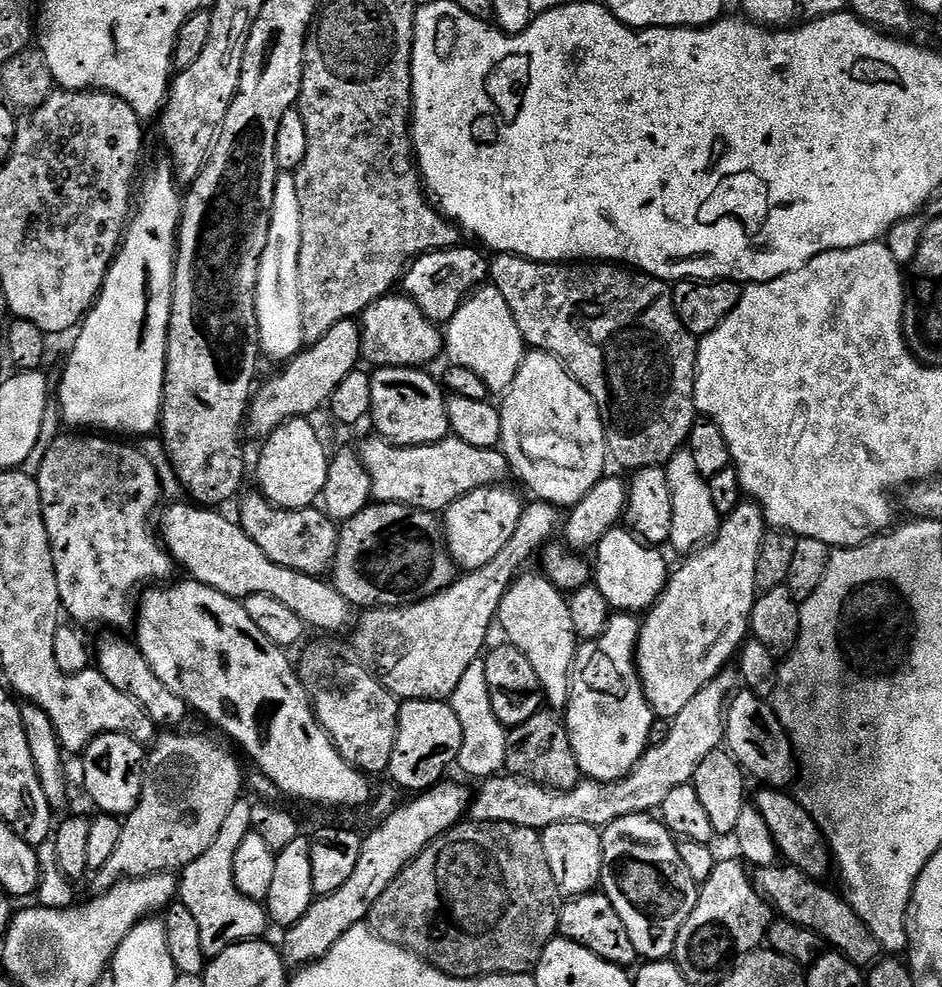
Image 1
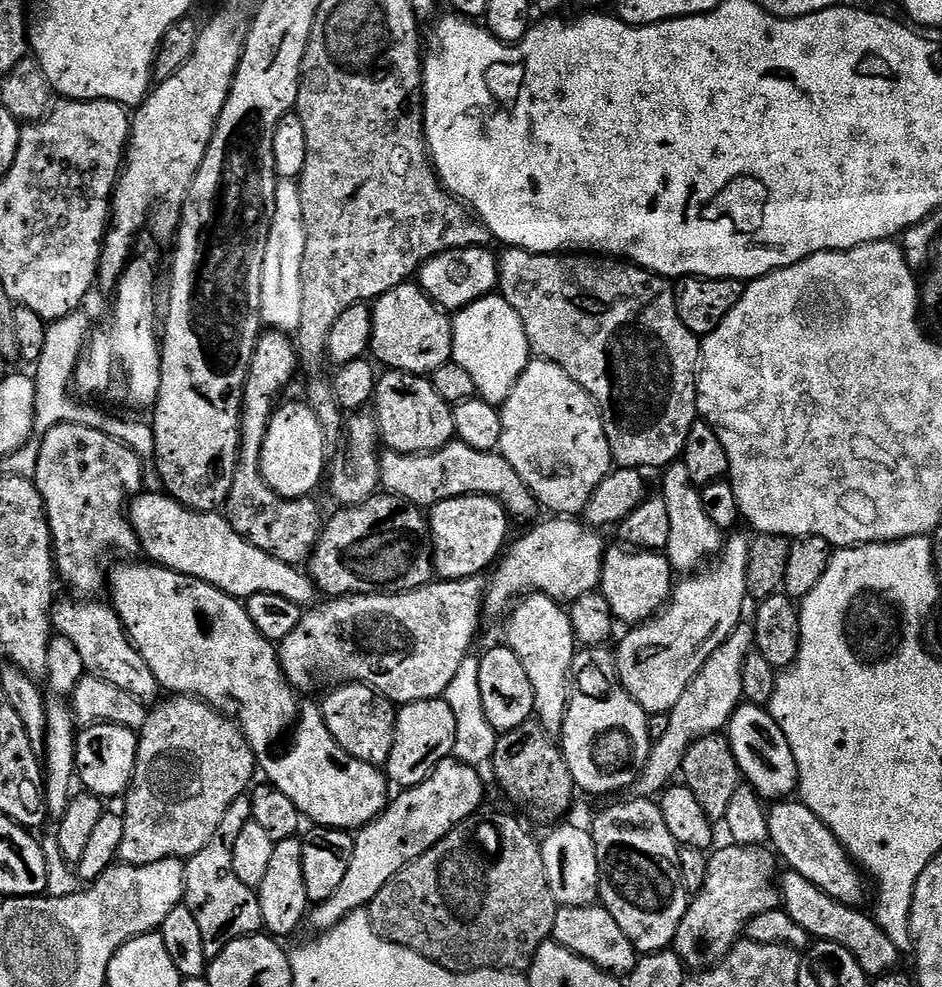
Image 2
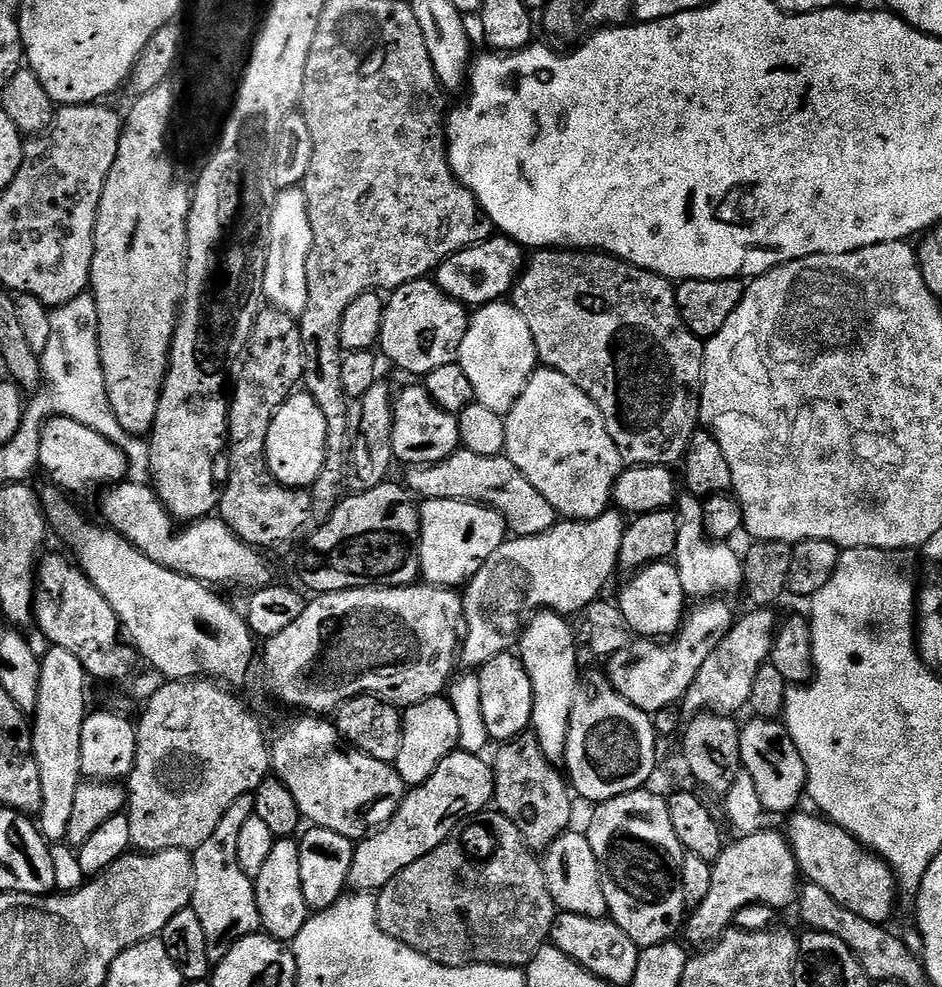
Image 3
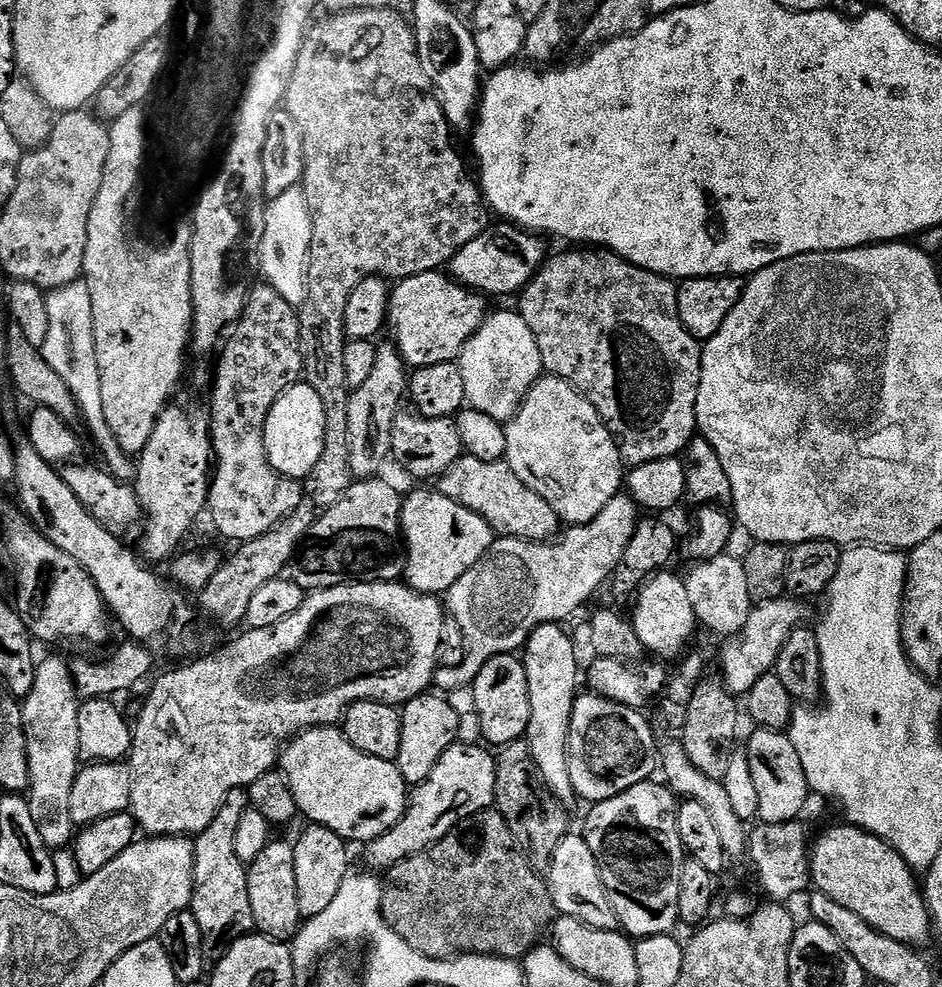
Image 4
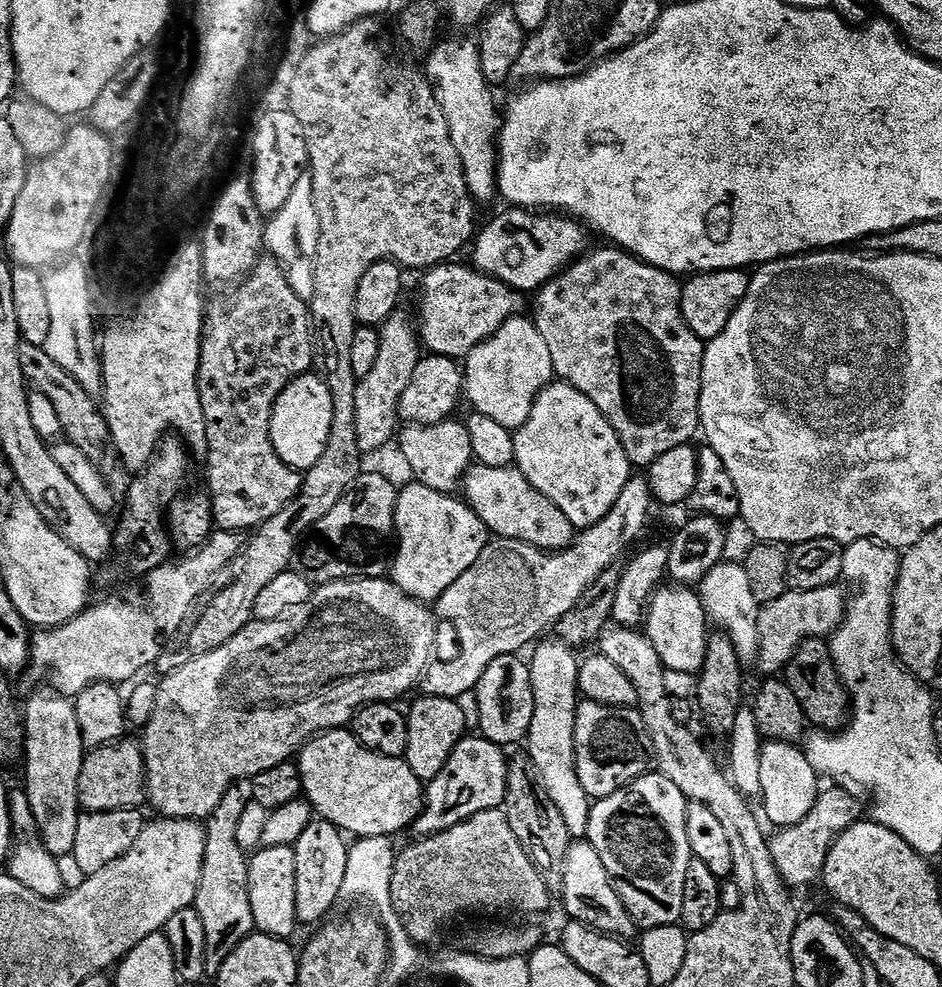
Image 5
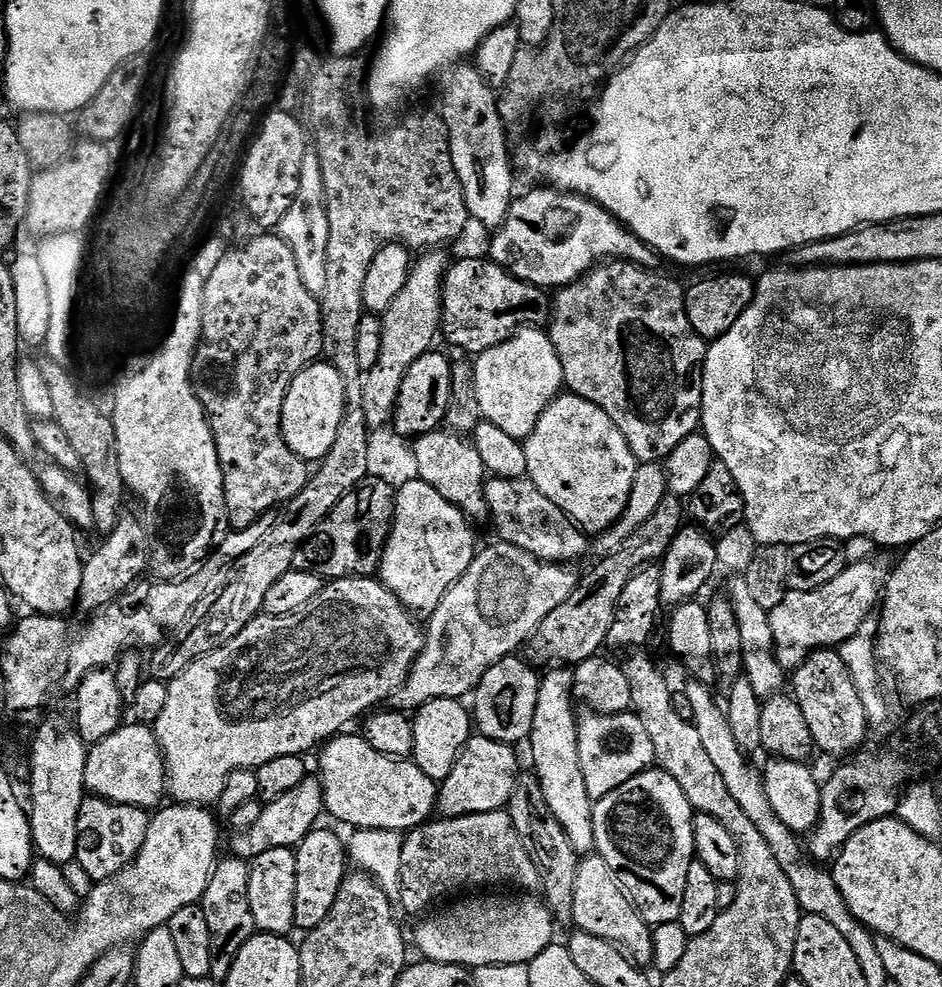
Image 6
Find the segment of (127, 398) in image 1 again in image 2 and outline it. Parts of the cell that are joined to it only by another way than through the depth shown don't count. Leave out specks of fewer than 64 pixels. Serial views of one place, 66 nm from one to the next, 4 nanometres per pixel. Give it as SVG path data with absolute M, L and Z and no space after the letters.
M137 255L125 268L120 282L114 289L116 301L112 304L112 320L108 320L100 329L91 333L82 359L77 362L74 388L77 393L85 392L92 398L95 392L104 392L112 384L112 371L120 367L124 371L124 384L128 387L128 396L136 404L155 405L160 385L160 340L158 339L158 312L156 316L156 264L148 256Z

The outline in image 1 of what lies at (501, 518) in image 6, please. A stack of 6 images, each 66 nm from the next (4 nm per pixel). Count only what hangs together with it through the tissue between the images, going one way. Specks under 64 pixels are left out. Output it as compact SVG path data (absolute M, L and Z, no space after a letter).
M371 434L360 444L359 463L364 465L372 483L372 500L382 504L405 504L411 508L420 508L424 512L443 513L458 498L479 488L495 485L505 475L509 475L508 459L503 451L496 448L479 448L470 446L470 442L462 442L454 435L433 444L419 444L409 448L401 448L399 444L391 444L379 434Z

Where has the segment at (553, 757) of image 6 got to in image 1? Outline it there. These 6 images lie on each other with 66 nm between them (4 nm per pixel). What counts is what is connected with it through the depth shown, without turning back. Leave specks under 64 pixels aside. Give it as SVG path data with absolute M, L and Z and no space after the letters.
M543 574L517 575L500 603L498 628L499 624L508 635L505 636L507 643L519 650L534 668L547 707L552 710L563 709L568 702L570 670L578 647L565 593Z

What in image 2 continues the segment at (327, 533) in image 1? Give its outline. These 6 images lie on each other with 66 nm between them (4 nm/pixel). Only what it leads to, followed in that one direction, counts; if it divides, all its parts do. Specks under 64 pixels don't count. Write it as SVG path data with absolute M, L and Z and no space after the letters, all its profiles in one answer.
M275 330L265 331L256 342L256 349L248 367L248 377L244 383L244 401L240 407L240 457L234 474L234 486L230 486L226 515L230 526L234 526L234 530L238 530L238 534L242 534L242 538L246 538L251 544L258 546L258 550L266 550L266 554L270 554L282 562L300 566L311 556L320 540L322 531L320 508L312 498L302 500L282 498L274 490L270 490L266 478L262 478L262 470L260 469L262 442L266 442L272 414L276 411L278 401L281 399L281 397L279 398L280 391L287 386L295 372L298 372L298 353L293 337Z

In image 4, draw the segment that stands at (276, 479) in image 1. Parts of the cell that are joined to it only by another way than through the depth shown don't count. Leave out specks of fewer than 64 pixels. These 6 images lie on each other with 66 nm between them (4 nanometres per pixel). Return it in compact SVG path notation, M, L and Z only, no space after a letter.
M306 382L291 384L280 395L278 402L270 406L264 437L270 466L274 466L274 470L286 478L307 481L318 466L318 458L322 458L326 438L326 406L322 406L318 390Z

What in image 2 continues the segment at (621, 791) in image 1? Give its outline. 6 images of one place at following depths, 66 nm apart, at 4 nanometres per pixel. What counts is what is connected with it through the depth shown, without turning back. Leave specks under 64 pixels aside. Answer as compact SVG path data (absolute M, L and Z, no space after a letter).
M742 622L734 630L734 634L730 634L730 638L726 638L726 642L722 642L718 650L714 650L714 654L710 654L706 666L702 666L702 670L693 678L690 686L686 686L686 694L678 698L678 702L668 713L670 727L662 738L654 741L644 772L634 785L637 797L659 797L660 793L675 781L672 780L675 776L677 779L678 773L683 769L684 755L688 752L689 746L695 740L701 740L703 736L715 736L727 729L728 723L732 721L732 715L744 700L742 670L746 658L753 650L753 625Z

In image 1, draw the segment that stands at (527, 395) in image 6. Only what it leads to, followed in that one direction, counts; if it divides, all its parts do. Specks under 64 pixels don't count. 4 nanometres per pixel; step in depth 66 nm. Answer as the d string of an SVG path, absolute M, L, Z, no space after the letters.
M480 286L475 289L461 303L446 325L444 332L444 352L449 356L449 361L458 366L466 366L466 370L474 370L478 378L487 386L489 393L503 394L508 391L518 372L518 366L524 361L526 345L522 334L518 330L518 322L514 322L514 314L510 314L510 306L506 306L506 298L495 286Z

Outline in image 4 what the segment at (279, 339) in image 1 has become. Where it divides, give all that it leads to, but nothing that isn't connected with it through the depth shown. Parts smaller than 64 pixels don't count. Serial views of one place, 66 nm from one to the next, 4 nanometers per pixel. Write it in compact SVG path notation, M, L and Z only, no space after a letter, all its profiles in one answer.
M303 187L292 188L286 196L273 196L270 210L266 211L266 234L262 234L259 271L266 279L267 287L278 290L286 302L303 305L308 298L308 255L312 241L310 206L306 206Z

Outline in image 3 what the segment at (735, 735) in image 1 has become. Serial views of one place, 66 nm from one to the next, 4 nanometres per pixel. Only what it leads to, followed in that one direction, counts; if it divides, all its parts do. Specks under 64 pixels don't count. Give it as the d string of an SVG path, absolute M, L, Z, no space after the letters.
M759 718L749 719L749 724L746 723L741 727L740 730L740 762L743 768L743 771L748 772L750 774L750 778L754 778L754 786L758 790L758 798L762 798L762 806L764 807L765 813L772 814L772 812L784 812L783 814L788 814L793 811L797 807L796 804L806 792L806 785L808 782L808 775L806 774L806 766L802 762L802 754L798 754L798 746L794 746L794 742L790 738L790 734L788 733L787 728L784 727L783 723L779 719L775 720L762 720Z

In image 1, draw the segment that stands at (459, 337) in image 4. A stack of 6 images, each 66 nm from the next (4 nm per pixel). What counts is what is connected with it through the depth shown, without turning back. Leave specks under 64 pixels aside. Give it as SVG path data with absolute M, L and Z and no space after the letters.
M389 294L375 300L359 317L360 354L376 368L419 368L444 352L444 332L407 294Z

